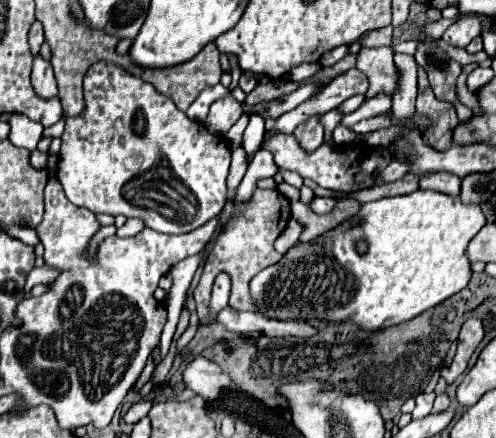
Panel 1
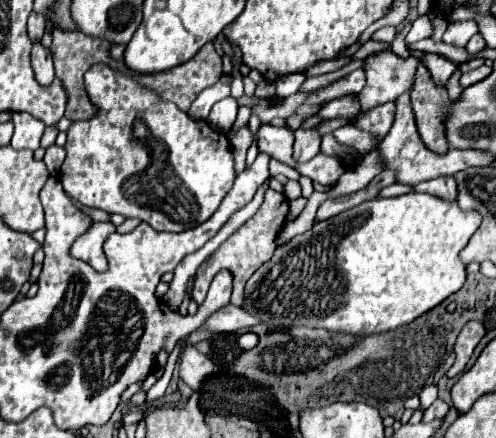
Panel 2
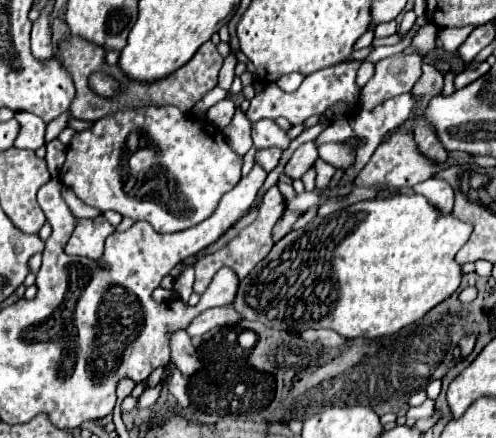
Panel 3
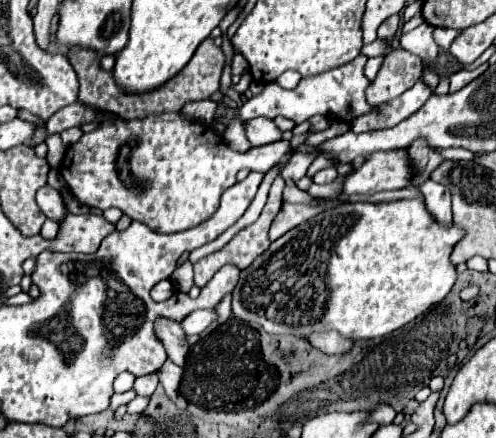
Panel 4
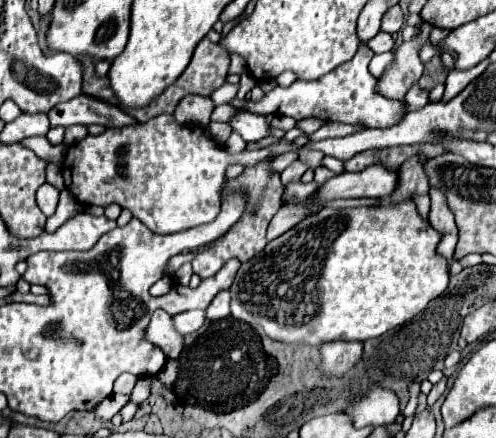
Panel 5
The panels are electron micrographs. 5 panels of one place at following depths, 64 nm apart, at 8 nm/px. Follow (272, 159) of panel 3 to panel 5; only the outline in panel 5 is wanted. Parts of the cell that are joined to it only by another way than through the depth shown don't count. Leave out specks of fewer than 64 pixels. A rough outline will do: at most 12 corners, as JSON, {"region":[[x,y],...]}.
{"region":[[174,116],[106,128],[62,160],[80,204],[118,204],[156,234],[212,222],[228,154]]}

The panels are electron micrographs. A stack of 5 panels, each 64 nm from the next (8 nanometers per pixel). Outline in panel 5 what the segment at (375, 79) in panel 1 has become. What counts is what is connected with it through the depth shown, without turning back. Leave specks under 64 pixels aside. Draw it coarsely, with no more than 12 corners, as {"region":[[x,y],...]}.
{"region":[[430,26],[394,50],[394,62],[378,78],[376,92],[392,100],[422,76],[418,50],[430,38]]}

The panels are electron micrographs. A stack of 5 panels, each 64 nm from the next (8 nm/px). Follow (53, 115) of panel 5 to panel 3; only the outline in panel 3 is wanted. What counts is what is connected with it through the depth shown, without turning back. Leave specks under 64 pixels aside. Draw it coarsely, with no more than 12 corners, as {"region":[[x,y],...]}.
{"region":[[64,112],[60,118],[46,126],[46,142],[64,130],[70,114]]}

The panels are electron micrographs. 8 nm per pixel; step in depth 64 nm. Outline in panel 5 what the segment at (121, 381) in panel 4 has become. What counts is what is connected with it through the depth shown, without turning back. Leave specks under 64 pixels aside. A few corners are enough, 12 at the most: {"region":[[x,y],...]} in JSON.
{"region":[[120,374],[114,382],[114,392],[130,394],[136,376]]}

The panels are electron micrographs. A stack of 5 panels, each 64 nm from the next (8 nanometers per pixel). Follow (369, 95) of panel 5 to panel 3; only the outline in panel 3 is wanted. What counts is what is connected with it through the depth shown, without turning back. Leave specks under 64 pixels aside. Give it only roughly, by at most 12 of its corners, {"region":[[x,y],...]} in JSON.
{"region":[[360,62],[322,68],[286,94],[270,84],[246,118],[294,126],[338,100],[356,106]]}

